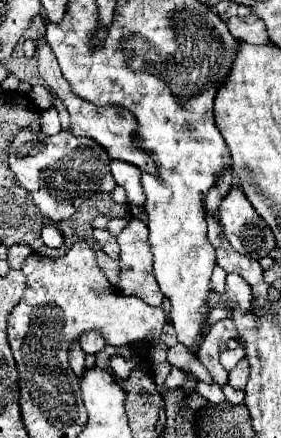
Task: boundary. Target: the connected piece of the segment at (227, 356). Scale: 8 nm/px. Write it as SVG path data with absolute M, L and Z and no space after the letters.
M221 352L221 366L229 372L241 358L245 358L245 352Z

